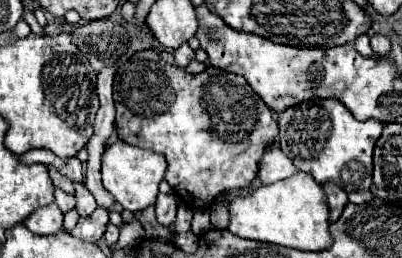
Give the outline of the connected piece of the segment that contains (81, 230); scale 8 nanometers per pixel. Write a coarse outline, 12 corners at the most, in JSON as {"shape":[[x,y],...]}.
{"shape":[[97,208],[79,218],[69,234],[79,240],[103,238],[109,210]]}

